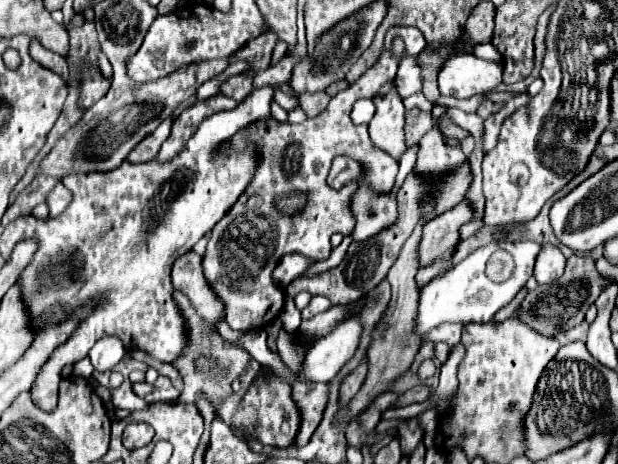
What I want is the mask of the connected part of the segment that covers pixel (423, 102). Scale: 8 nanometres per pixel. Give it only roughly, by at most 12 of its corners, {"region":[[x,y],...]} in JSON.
{"region":[[422,92],[403,99],[405,111],[413,107],[431,113],[433,104]]}

